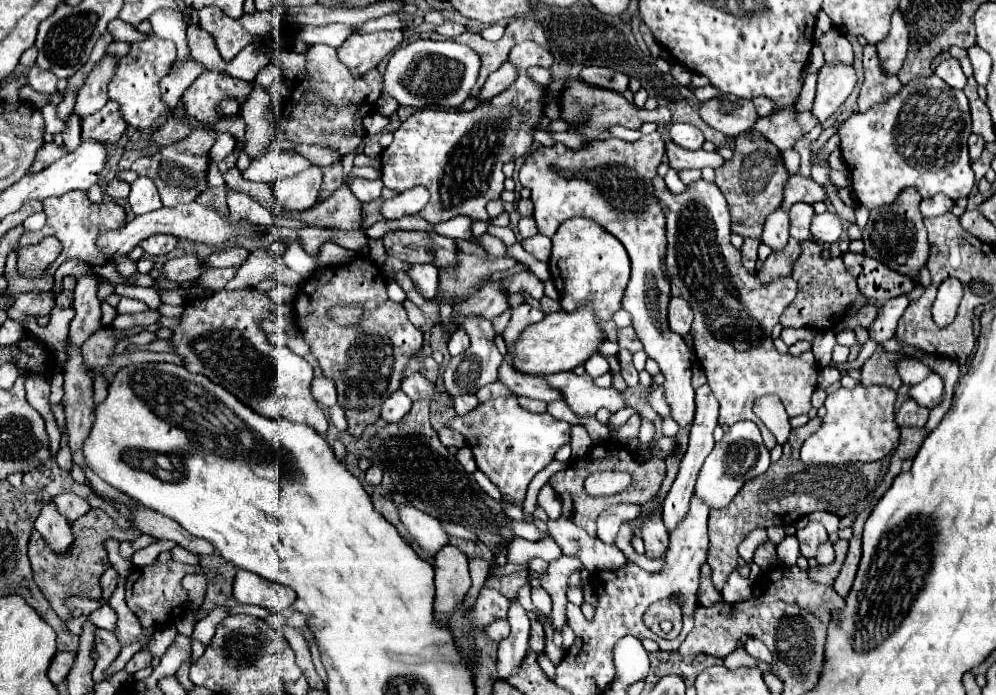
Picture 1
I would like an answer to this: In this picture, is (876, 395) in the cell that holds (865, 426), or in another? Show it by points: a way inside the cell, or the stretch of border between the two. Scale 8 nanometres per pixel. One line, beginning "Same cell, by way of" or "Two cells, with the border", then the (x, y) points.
Same cell, by way of (873, 411)

